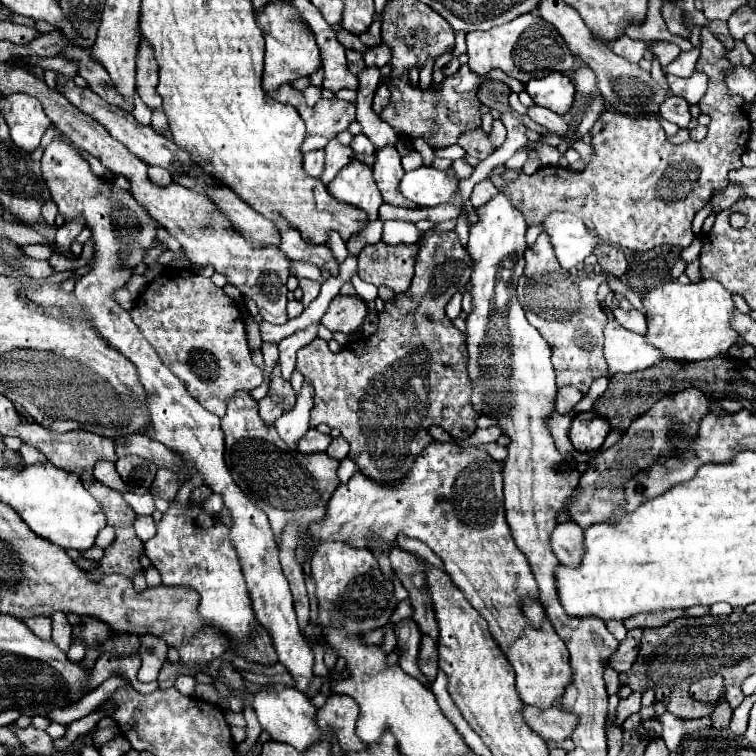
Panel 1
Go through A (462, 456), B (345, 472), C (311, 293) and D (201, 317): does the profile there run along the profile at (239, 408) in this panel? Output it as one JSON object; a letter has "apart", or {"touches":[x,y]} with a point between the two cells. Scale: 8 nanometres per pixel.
{"A":{"touches":[321,520]},"B":{"touches":[337,472]},"C":"apart","D":{"touches":[229,400]}}

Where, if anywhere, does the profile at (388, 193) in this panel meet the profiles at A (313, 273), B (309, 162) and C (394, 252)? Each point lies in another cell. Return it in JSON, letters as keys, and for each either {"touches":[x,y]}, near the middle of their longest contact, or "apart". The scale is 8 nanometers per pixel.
{"A":"apart","B":"apart","C":"apart"}

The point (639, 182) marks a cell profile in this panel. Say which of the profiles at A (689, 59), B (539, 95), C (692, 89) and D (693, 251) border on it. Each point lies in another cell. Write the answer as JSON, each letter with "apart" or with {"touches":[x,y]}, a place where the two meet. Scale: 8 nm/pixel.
{"A":{"touches":[698,57]},"B":"apart","C":{"touches":[707,84]},"D":{"touches":[689,244]}}

